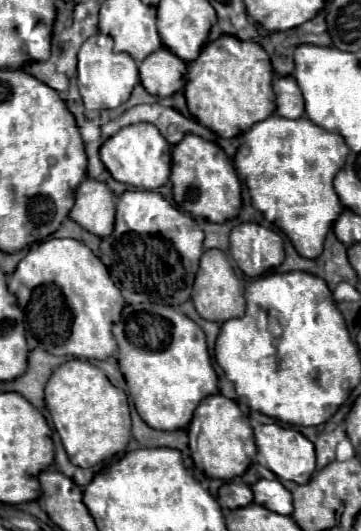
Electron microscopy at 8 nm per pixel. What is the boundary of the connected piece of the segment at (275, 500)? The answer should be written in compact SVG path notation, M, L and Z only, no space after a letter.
M259 479L251 489L255 493L255 503L257 505L263 505L263 507L275 511L275 513L281 513L281 515L291 515L293 513L291 493L281 485L281 481Z

